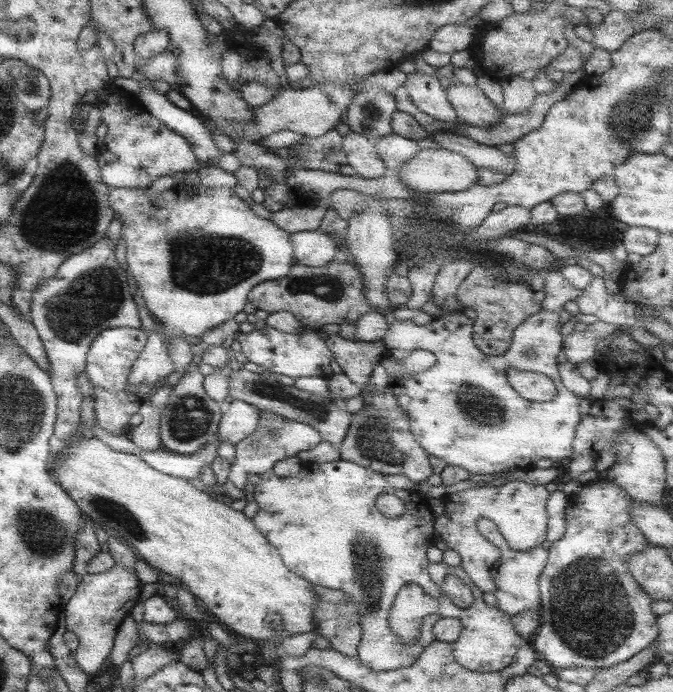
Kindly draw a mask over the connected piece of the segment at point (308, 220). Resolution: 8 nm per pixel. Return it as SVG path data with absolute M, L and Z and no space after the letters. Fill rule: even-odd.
M328 204L309 205L308 207L290 206L288 209L273 212L269 218L278 228L289 233L316 231L328 212Z

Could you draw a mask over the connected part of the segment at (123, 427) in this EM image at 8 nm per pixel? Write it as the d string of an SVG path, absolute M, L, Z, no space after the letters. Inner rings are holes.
M93 387L92 406L98 426L114 436L127 433L130 429L129 421L140 410L142 398L126 390L114 394L103 388Z

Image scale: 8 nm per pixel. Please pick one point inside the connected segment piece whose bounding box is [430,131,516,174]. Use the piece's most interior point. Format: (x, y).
(484, 157)

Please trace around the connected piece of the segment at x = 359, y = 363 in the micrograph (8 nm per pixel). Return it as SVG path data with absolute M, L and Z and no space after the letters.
M318 330L318 335L326 341L326 347L334 355L334 361L342 372L364 390L369 383L373 368L386 357L385 345L381 341L354 342L344 340L337 333Z

